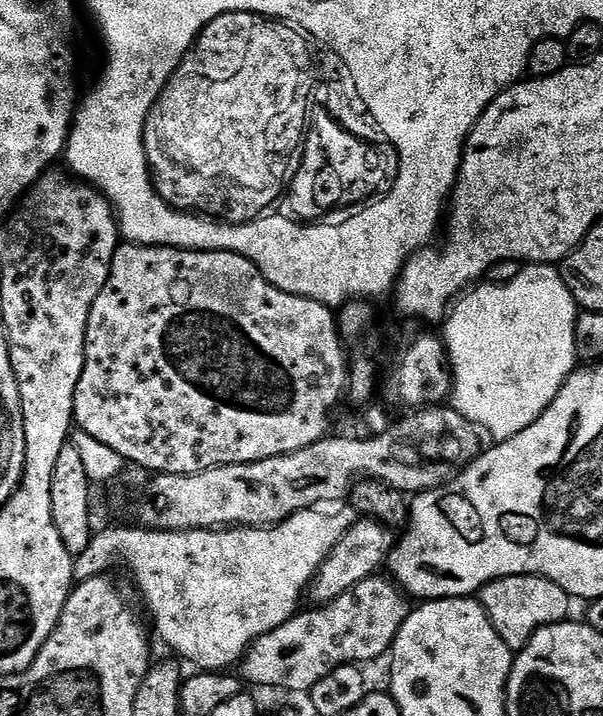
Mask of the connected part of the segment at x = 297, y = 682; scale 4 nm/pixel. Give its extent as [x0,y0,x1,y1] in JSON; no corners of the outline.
[242,574,410,694]

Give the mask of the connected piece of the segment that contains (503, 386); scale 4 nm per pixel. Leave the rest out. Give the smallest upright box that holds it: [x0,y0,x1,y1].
[442,264,578,441]

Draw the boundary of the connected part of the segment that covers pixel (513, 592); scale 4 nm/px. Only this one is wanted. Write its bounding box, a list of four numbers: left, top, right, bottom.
[478,576,569,654]

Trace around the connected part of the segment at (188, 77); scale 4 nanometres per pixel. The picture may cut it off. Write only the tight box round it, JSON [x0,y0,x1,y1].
[144,12,314,222]

